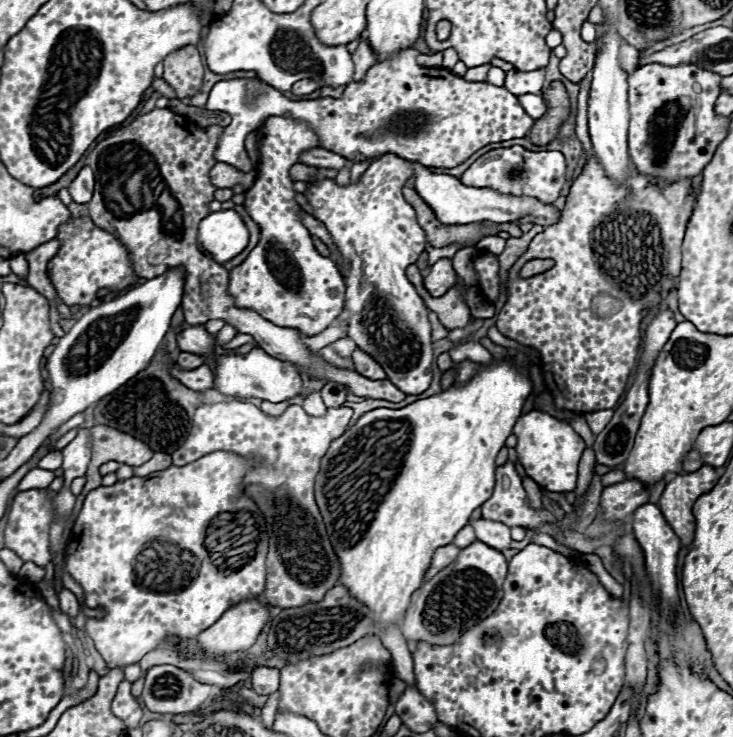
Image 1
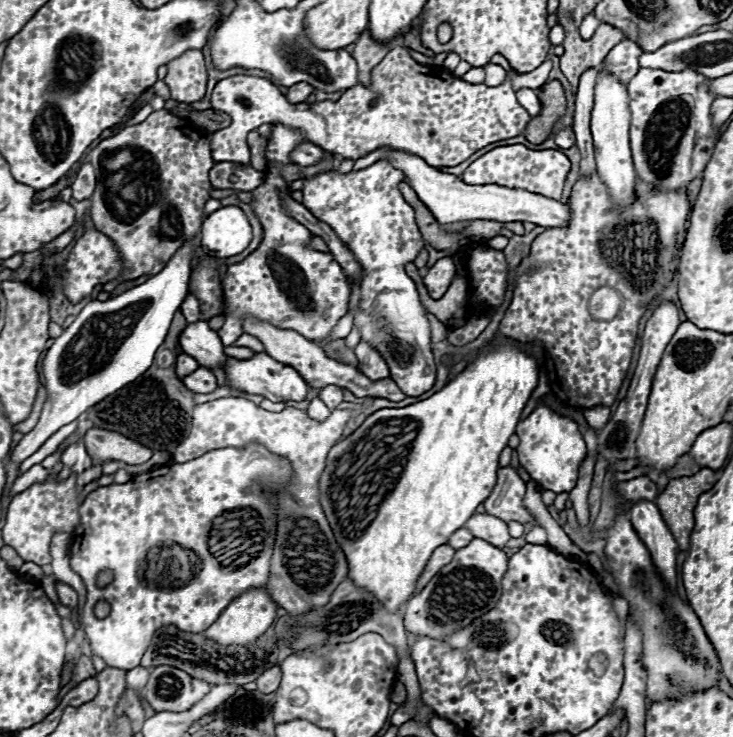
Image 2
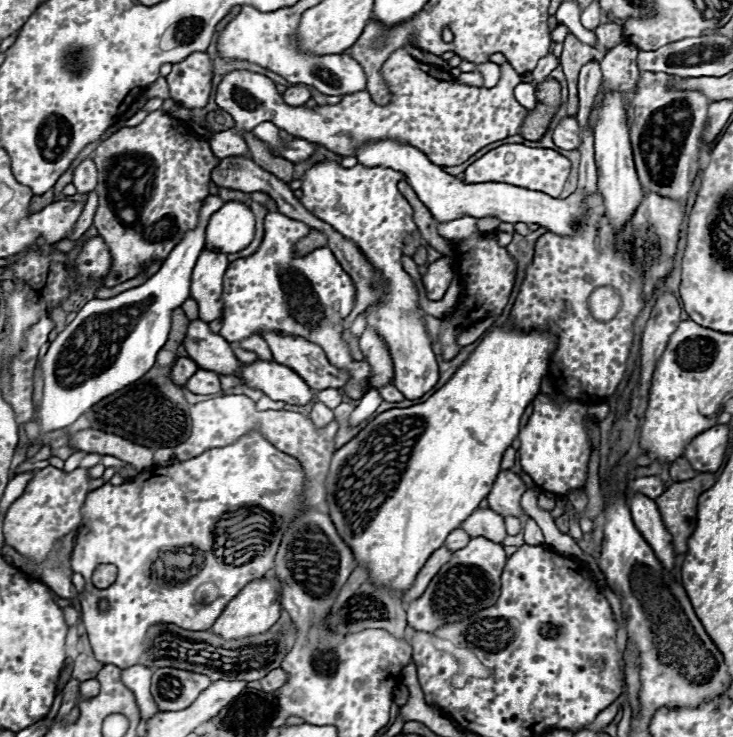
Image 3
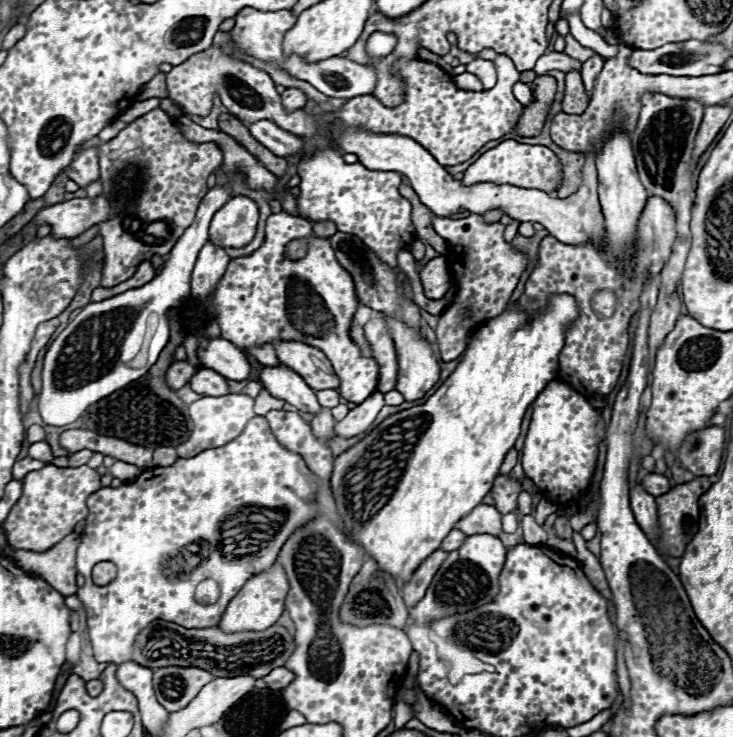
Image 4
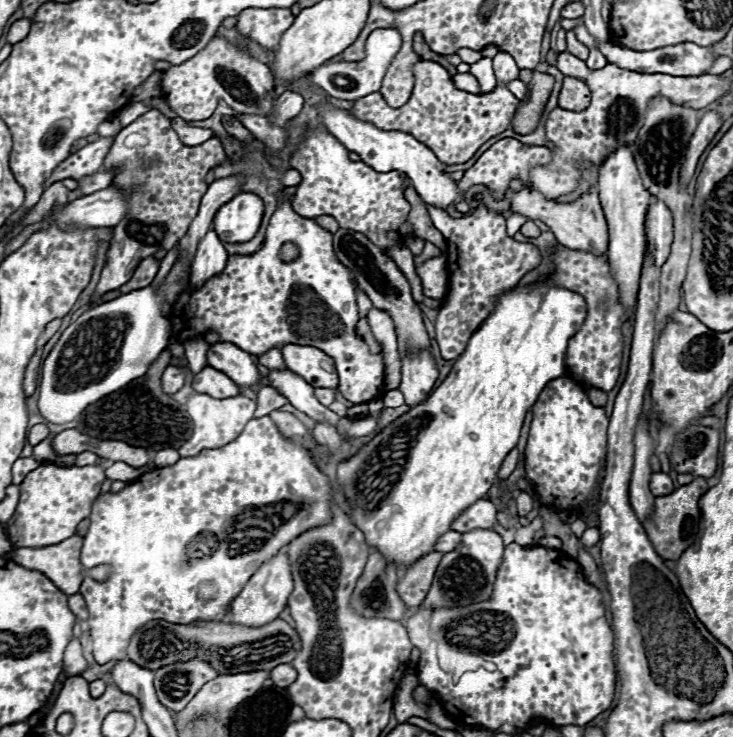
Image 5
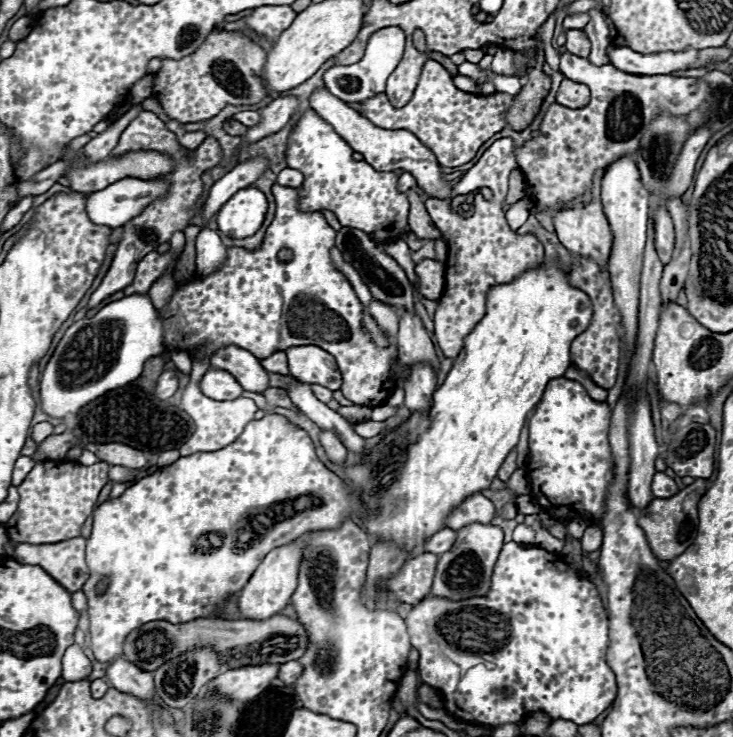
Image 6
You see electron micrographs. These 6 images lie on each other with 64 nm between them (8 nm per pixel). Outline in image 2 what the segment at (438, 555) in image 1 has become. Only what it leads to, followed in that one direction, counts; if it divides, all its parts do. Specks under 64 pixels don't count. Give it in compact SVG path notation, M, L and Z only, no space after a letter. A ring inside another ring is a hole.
M448 544L438 546L438 548L434 550L434 554L432 554L430 562L426 564L424 572L422 572L422 574L420 574L420 578L418 578L418 586L416 586L416 592L414 592L414 594L418 594L418 590L422 590L422 586L426 586L426 582L430 582L430 578L432 578L434 574L438 574L438 570L440 570L442 566L446 566L446 564L452 560L454 552L456 552L456 550L454 550L454 548L450 548Z

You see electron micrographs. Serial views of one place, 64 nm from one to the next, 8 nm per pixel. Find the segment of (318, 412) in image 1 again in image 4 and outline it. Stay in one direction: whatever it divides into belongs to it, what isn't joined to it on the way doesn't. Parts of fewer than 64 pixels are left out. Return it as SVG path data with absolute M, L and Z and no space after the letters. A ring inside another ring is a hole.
M322 408L322 412L316 414L314 420L312 420L312 430L314 430L314 434L316 434L318 438L332 440L332 438L336 436L336 434L334 434L334 424L336 424L336 420L332 418L330 410L328 410L328 408Z

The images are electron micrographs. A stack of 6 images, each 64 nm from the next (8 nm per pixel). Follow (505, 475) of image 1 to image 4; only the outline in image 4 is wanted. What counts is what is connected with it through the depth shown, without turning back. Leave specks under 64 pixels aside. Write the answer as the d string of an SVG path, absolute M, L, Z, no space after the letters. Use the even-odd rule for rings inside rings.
M498 476L494 480L494 486L492 486L492 494L494 494L494 500L496 500L496 508L500 514L508 514L508 512L514 512L516 510L516 500L518 500L518 494L522 492L522 486L518 480L512 480L508 476Z

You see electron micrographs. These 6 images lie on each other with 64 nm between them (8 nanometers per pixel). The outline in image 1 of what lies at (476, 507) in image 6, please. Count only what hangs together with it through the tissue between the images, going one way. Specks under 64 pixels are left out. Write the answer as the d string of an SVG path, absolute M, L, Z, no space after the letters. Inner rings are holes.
M478 518L478 520L470 520L470 526L476 532L476 538L496 550L504 550L510 546L512 538L510 538L510 528L502 522L494 522L494 520L486 520L486 518Z

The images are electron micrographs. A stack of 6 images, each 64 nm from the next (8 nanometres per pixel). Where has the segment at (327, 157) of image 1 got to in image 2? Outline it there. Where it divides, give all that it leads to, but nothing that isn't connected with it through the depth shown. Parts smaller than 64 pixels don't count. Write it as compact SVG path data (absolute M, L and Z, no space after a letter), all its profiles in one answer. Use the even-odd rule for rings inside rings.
M302 142L302 146L298 146L294 154L290 154L290 160L298 166L310 166L310 164L316 164L322 156L324 156L324 150L320 146L312 142Z

